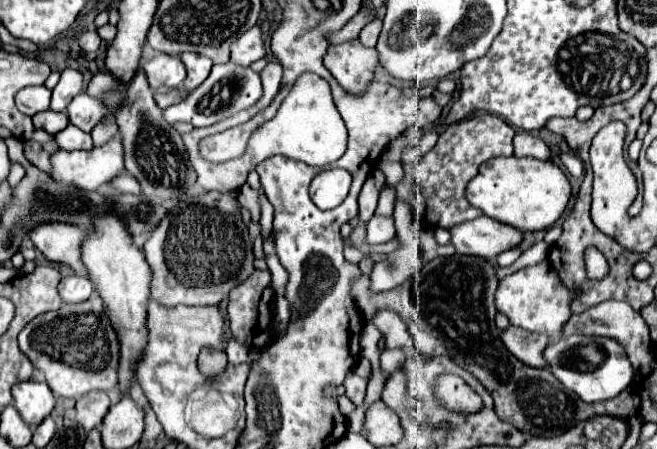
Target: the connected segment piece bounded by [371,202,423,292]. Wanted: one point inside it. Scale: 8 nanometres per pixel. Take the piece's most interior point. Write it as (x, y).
(401, 264)

